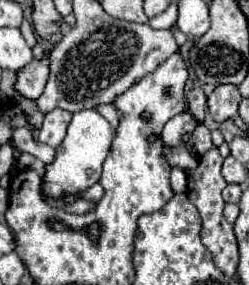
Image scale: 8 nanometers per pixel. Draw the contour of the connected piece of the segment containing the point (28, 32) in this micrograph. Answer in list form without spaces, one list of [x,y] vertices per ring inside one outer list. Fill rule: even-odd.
[[[23,19],[23,23],[21,23],[21,33],[23,33],[23,37],[25,37],[27,45],[33,49],[33,47],[35,47],[35,43],[37,43],[37,37],[35,37],[33,23],[31,23],[29,19]]]

